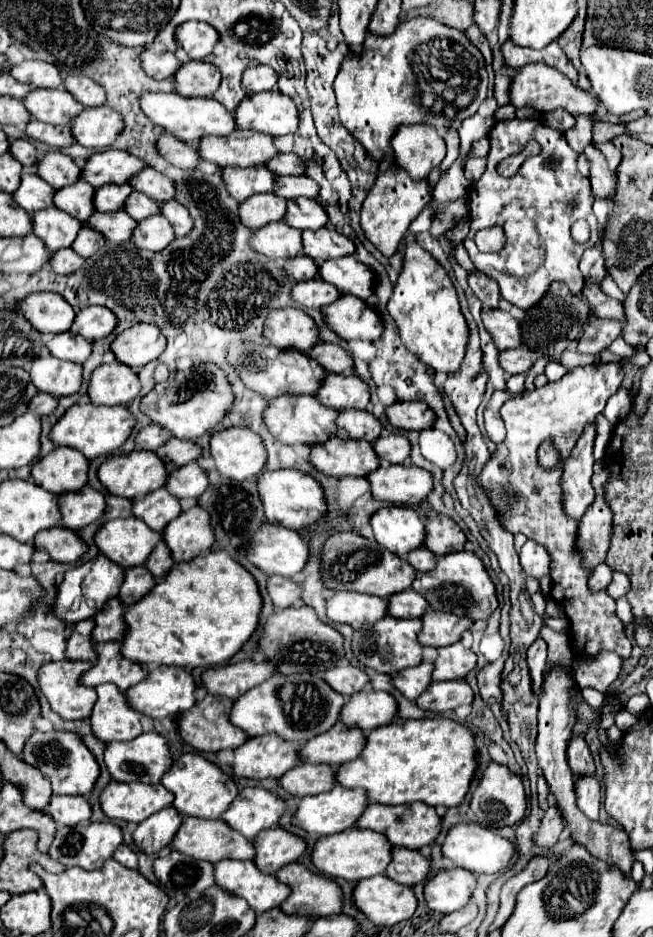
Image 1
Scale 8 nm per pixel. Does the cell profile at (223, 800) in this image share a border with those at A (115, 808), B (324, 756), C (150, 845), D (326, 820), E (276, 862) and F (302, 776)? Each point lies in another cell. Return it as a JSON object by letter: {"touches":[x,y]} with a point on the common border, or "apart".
{"A":{"touches":[169,792]},"B":"apart","C":{"touches":[177,811]},"D":"apart","E":"apart","F":"apart"}

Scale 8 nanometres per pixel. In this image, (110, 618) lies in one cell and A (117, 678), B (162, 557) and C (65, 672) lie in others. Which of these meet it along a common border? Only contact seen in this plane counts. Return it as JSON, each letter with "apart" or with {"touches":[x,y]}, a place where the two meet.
{"A":{"touches":[108,641]},"B":"apart","C":"apart"}

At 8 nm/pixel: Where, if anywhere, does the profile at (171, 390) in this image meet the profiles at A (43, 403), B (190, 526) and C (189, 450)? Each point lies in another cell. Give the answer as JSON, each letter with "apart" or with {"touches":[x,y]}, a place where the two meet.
{"A":"apart","B":"apart","C":{"touches":[182,438]}}

